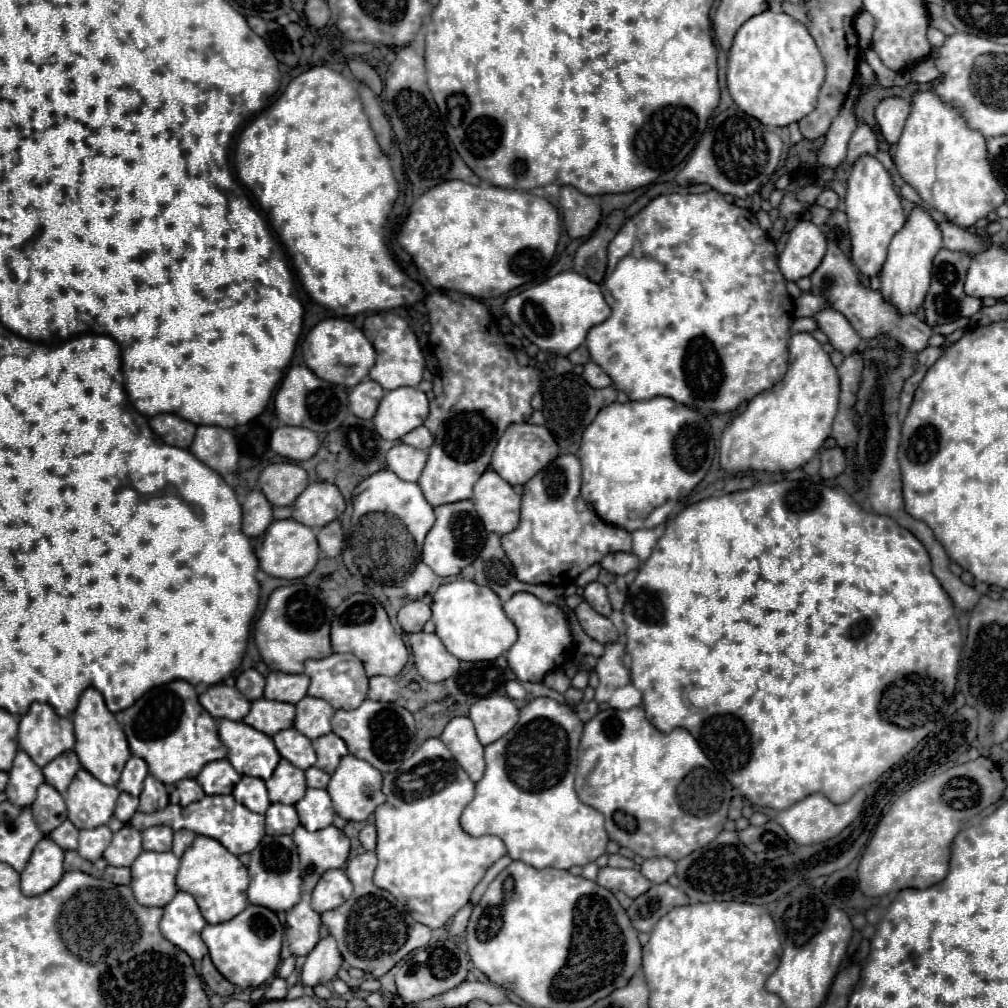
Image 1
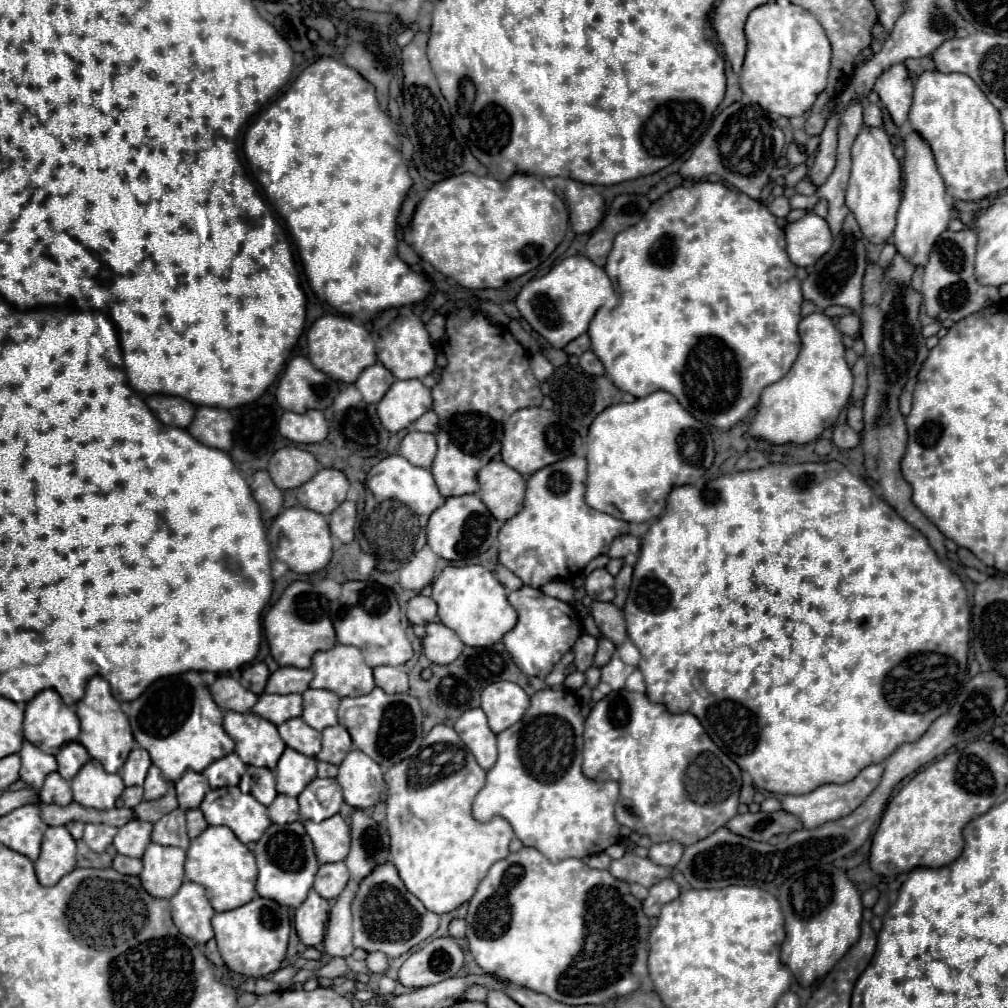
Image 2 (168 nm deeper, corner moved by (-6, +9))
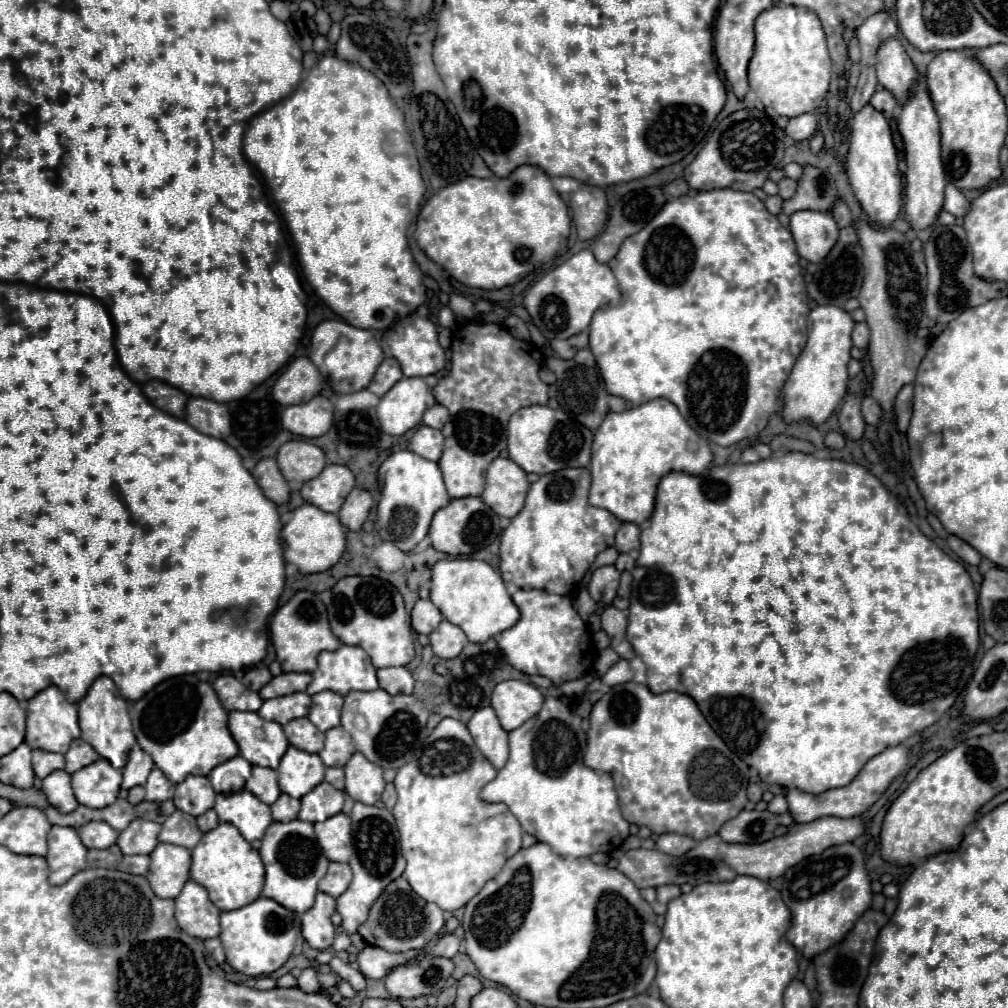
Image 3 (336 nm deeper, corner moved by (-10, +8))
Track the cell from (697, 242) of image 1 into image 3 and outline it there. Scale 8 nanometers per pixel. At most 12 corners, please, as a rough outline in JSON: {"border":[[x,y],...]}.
{"border":[[668,200],[608,262],[608,392],[762,432],[808,334],[790,230]]}

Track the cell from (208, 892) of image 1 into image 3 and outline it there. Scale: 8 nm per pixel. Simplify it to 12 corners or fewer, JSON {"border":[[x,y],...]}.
{"border":[[224,822],[192,850],[190,878],[220,910],[260,896],[264,864]]}

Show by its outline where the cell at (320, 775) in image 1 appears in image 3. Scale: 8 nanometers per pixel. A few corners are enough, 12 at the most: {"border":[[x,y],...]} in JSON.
{"border":[[326,768],[326,782],[344,788],[344,770]]}

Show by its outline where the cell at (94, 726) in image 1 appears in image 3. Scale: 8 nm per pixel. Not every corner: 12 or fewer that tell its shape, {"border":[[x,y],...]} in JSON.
{"border":[[108,676],[78,704],[82,740],[114,768],[136,744]]}

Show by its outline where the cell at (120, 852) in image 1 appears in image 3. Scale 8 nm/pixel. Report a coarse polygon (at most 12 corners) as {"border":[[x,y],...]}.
{"border":[[134,820],[118,836],[122,854],[150,854],[160,824]]}

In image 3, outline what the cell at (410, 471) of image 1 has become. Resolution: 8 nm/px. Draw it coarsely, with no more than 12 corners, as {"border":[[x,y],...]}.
{"border":[[420,426],[408,448],[438,462],[444,450],[440,430]]}

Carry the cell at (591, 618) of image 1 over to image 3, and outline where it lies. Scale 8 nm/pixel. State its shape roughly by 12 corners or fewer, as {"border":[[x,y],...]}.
{"border":[[614,606],[604,608],[602,630],[620,658],[632,660],[626,640],[626,614]]}

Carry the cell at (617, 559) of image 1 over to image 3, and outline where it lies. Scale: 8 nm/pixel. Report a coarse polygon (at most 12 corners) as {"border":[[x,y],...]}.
{"border":[[622,524],[616,550],[632,552],[640,546],[640,528]]}

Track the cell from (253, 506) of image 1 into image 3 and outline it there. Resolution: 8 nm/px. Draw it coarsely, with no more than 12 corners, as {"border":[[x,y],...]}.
{"border":[[274,458],[252,470],[264,496],[276,506],[286,504],[290,486]]}

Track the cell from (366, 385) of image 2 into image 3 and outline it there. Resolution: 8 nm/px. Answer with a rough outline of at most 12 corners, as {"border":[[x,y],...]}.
{"border":[[392,358],[378,366],[368,390],[382,398],[404,374]]}

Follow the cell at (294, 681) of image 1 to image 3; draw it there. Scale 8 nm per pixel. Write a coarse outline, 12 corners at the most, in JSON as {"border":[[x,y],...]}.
{"border":[[282,672],[260,690],[262,700],[306,692],[312,674]]}

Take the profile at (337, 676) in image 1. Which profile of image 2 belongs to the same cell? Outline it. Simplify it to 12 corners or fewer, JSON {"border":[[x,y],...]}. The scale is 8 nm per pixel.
{"border":[[336,645],[312,657],[312,689],[338,697],[372,691],[358,647]]}

